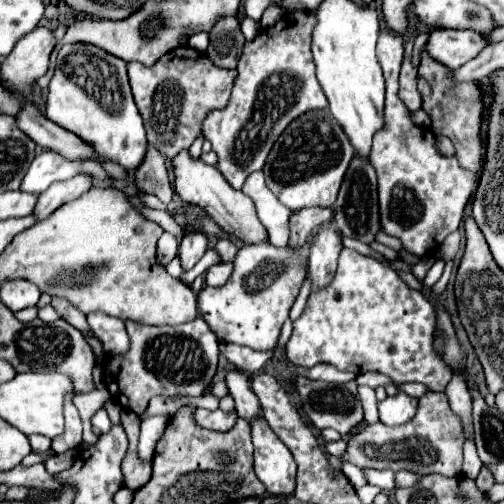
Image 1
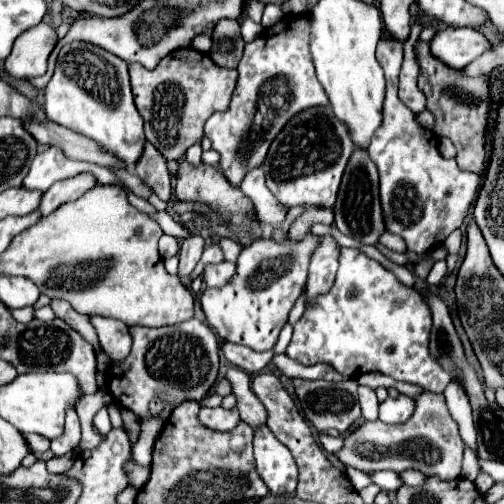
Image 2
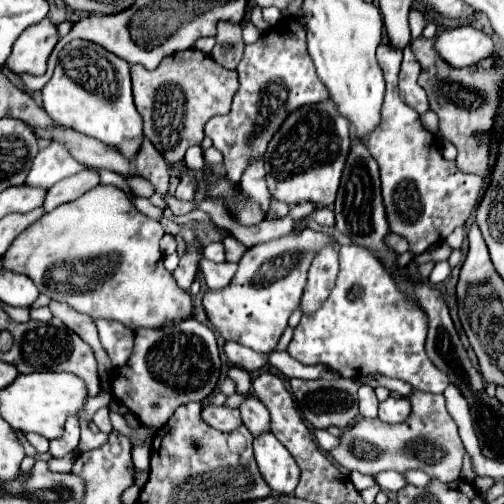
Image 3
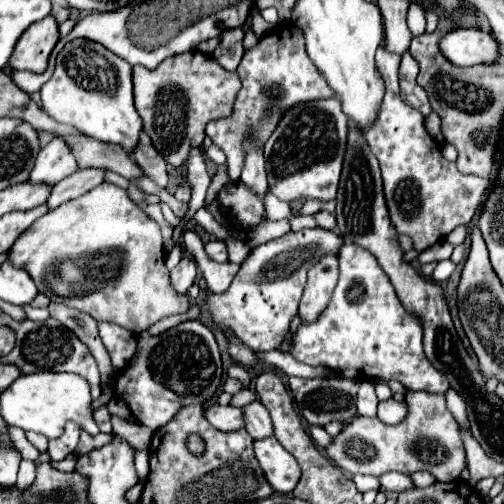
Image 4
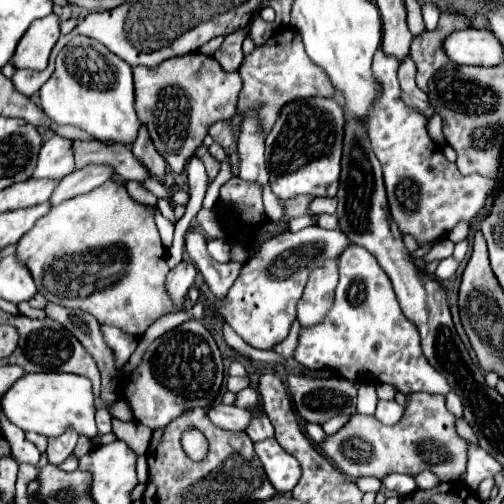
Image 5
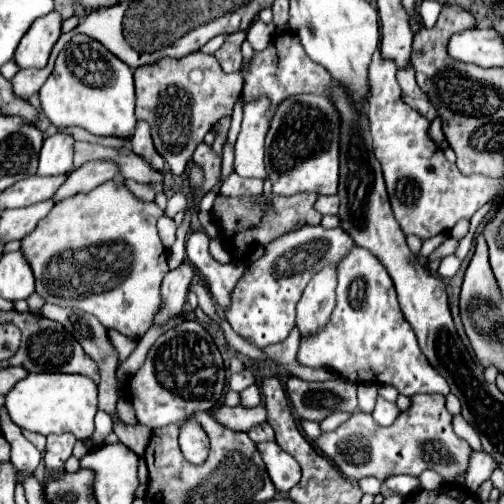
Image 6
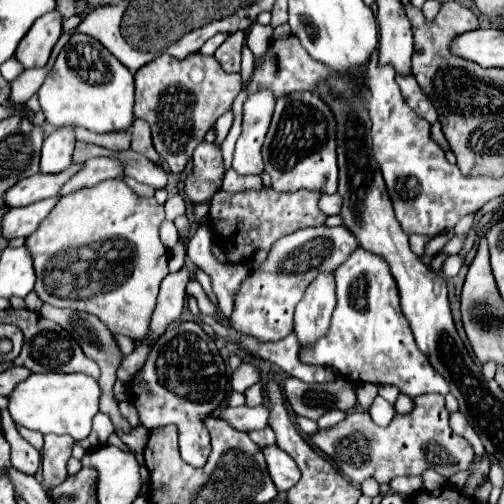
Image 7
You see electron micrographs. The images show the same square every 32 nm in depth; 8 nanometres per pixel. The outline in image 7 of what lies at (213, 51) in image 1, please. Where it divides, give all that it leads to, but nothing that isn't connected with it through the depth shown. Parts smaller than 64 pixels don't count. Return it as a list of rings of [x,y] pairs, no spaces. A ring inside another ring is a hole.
[[[234,32],[226,38],[226,42],[216,50],[216,60],[222,64],[226,72],[240,72],[242,62],[242,46],[244,46],[244,32]]]

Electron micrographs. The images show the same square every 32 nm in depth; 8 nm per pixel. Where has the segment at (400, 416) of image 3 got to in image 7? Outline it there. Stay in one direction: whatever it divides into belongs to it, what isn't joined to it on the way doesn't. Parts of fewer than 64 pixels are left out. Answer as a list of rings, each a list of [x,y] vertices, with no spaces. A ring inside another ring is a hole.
[[[376,396],[376,398],[374,398],[374,402],[372,402],[372,406],[370,406],[368,412],[370,412],[372,420],[374,420],[376,424],[380,424],[380,426],[390,424],[390,420],[396,416],[394,406],[392,406],[390,402],[386,402],[382,396]]]

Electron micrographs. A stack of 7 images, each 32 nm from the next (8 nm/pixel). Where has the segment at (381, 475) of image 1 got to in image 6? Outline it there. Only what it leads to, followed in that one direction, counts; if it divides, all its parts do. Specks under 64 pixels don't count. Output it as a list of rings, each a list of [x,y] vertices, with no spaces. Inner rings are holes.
[[[392,476],[392,478],[386,480],[386,486],[388,486],[392,492],[396,492],[396,494],[400,494],[400,496],[404,496],[404,498],[408,498],[408,496],[412,496],[416,490],[420,490],[420,482],[418,482],[414,476]]]

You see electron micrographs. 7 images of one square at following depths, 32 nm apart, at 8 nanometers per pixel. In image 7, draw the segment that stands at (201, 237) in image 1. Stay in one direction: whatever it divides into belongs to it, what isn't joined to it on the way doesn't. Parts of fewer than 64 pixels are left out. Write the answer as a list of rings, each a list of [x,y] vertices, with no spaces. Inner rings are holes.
[[[182,268],[176,274],[168,274],[162,280],[160,294],[158,294],[158,304],[152,312],[150,318],[150,328],[148,328],[148,348],[156,344],[156,340],[176,322],[180,320],[182,308],[184,308],[184,296],[186,296],[186,282],[190,278],[188,268]]]

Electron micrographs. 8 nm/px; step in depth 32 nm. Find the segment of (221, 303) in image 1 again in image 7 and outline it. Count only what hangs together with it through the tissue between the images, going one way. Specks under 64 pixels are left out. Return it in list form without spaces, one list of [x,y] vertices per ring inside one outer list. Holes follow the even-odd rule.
[[[318,226],[318,228],[302,228],[292,236],[280,238],[266,262],[252,270],[248,280],[244,280],[236,302],[230,324],[258,340],[280,340],[292,332],[292,314],[296,304],[302,300],[310,282],[322,272],[334,272],[340,264],[348,260],[348,256],[358,248],[356,236],[346,226]]]

